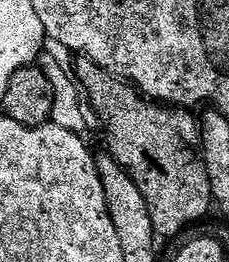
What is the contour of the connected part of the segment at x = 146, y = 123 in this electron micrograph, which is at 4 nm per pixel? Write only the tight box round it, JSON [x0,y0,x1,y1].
[74,57,213,240]

